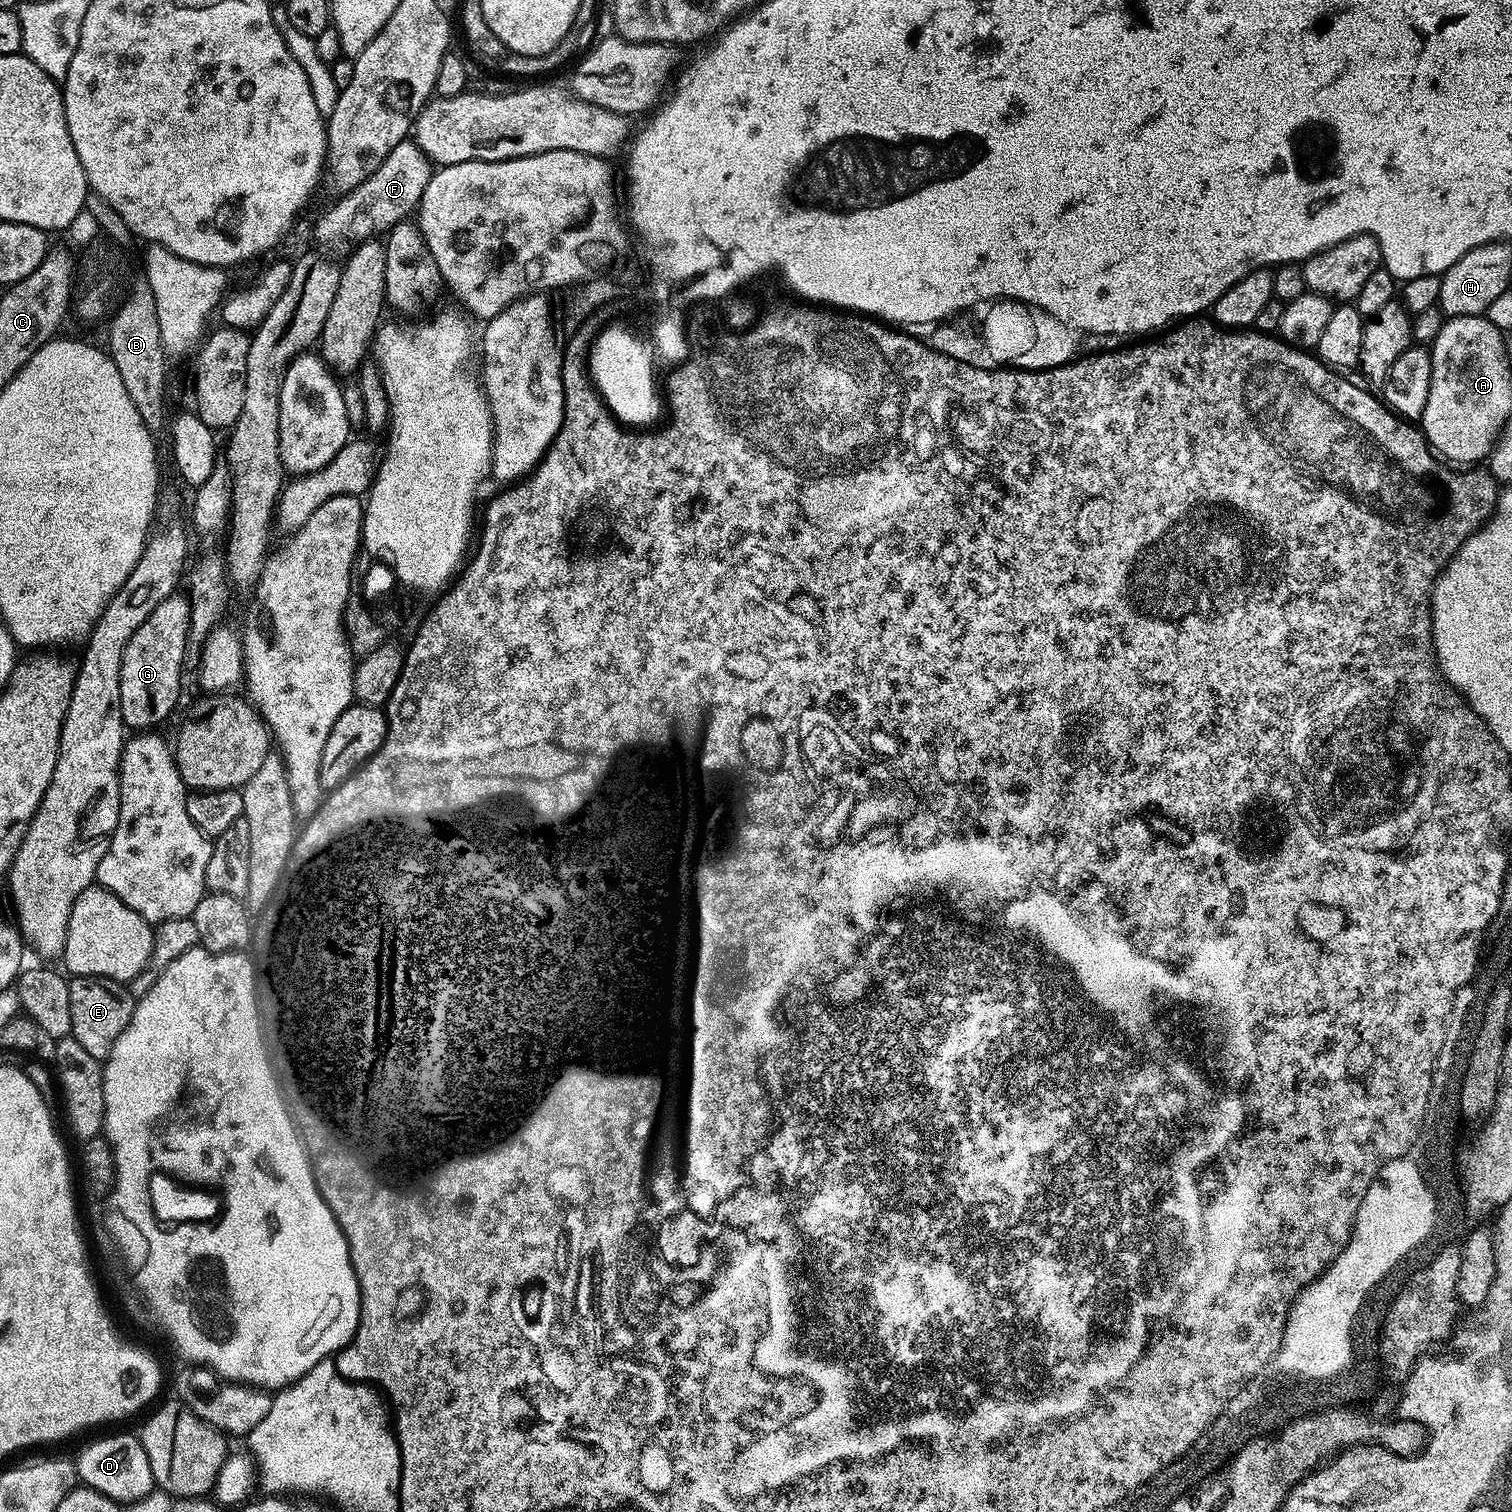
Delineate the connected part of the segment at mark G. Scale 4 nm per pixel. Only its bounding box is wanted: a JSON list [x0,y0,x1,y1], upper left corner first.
[120,594,190,730]

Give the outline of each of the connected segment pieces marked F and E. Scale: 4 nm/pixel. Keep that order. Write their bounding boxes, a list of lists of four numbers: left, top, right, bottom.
[[312,139,433,258],[68,976,136,1062]]

